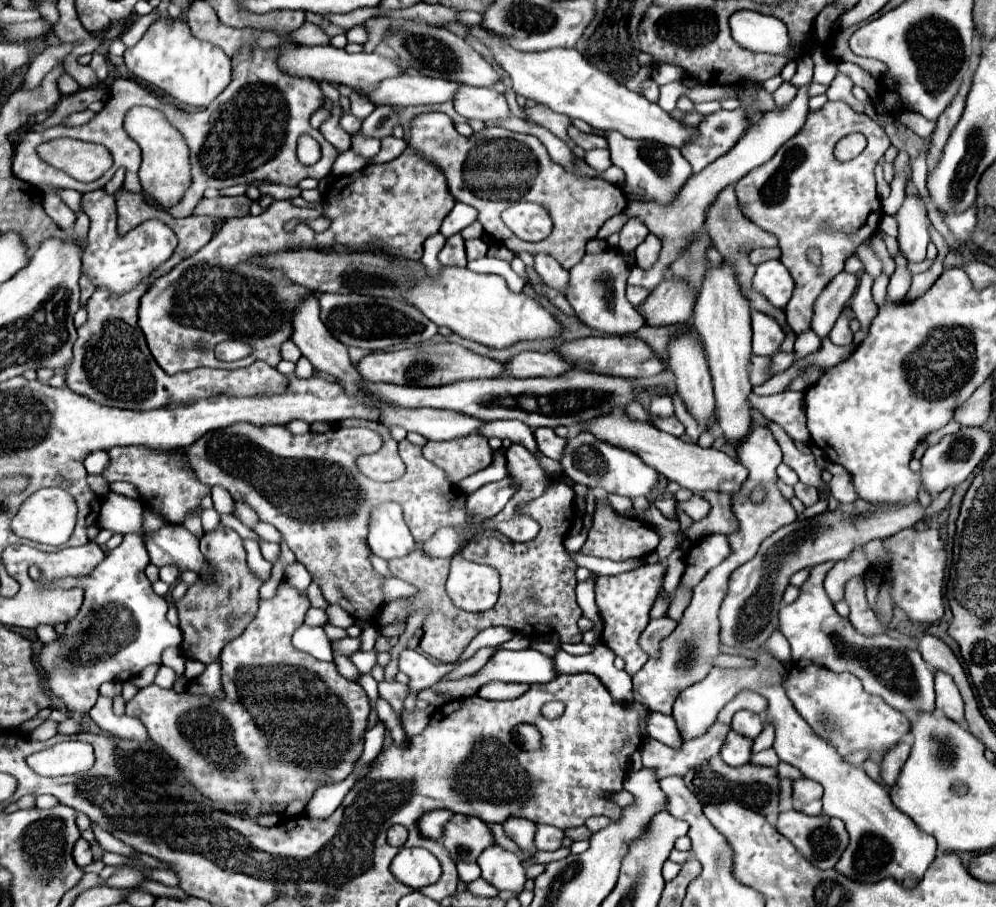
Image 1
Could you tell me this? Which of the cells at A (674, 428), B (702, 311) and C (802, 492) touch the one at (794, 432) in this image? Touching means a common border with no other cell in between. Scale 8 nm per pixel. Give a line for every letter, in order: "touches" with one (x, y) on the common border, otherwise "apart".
A: apart
B: touches (748, 401)
C: apart

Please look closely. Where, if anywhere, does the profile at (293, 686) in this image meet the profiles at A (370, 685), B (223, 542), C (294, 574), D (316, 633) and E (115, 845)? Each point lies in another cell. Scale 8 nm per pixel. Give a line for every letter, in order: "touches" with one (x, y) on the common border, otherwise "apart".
A: touches (365, 693)
B: touches (241, 632)
C: touches (294, 588)
D: touches (303, 650)
E: apart

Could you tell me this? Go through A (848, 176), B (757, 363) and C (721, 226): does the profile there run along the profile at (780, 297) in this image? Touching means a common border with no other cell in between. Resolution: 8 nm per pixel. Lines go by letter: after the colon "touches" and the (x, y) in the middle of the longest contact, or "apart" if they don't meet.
A: touches (792, 278)
B: apart
C: touches (763, 294)

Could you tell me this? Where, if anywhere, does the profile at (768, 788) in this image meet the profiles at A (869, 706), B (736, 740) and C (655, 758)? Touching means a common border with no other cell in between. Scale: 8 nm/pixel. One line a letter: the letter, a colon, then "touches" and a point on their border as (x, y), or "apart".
A: apart
B: touches (730, 765)
C: touches (699, 765)

